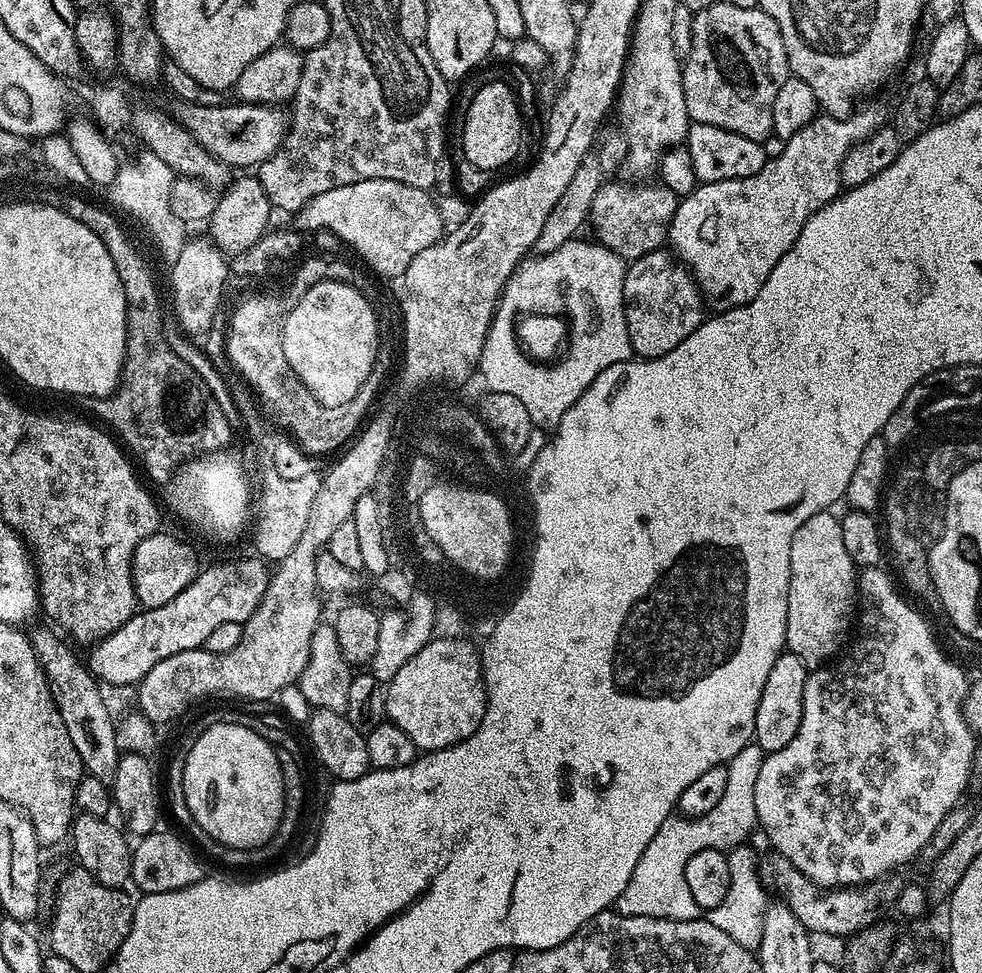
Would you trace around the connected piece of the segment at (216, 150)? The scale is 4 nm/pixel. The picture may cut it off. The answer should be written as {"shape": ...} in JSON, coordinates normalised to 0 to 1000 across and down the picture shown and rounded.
{"shape":[[[179,103],[174,118],[213,156],[217,164],[225,164],[240,175],[253,175],[275,163],[285,153],[294,126],[285,117],[284,110],[276,107],[196,107]]]}

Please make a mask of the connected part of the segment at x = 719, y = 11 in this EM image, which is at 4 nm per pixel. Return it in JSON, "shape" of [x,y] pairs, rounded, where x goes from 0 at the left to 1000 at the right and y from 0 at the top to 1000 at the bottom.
{"shape":[[[734,2],[731,6],[722,6],[720,10],[708,13],[705,17],[705,46],[703,55],[696,63],[697,71],[697,96],[699,97],[699,113],[702,124],[706,127],[718,127],[719,129],[735,129],[735,134],[743,134],[747,138],[756,138],[756,142],[777,145],[781,140],[787,139],[788,129],[788,101],[792,98],[792,91],[796,89],[796,84],[803,80],[802,61],[800,60],[800,47],[796,43],[796,35],[792,31],[792,23],[784,18],[771,6],[764,10],[756,10],[756,6],[743,6],[739,2]]]}

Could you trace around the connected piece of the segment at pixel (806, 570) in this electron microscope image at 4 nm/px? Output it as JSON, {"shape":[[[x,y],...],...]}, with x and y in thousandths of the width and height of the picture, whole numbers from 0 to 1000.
{"shape":[[[840,524],[829,528],[829,532],[821,532],[821,536],[813,541],[804,557],[804,606],[798,661],[801,669],[817,676],[817,680],[825,689],[842,683],[852,673],[850,670],[855,665],[860,665],[859,657],[863,654],[865,657],[869,649],[870,630],[874,625],[874,585],[862,566],[862,560],[857,558],[855,530],[846,530],[847,528],[846,525]]]}

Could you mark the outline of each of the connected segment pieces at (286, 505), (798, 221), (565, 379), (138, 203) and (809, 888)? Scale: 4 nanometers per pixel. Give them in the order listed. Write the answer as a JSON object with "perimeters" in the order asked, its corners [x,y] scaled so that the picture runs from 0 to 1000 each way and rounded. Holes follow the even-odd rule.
{"perimeters":[[[[276,483],[270,484],[269,487],[269,498],[263,502],[265,527],[262,525],[259,530],[261,544],[257,547],[257,559],[261,562],[262,572],[273,578],[283,578],[291,573],[291,569],[295,569],[299,561],[303,561],[312,545],[312,532],[316,532],[316,524],[320,520],[320,508],[324,508],[326,489],[321,487],[299,494],[287,491]]],[[[884,107],[881,111],[873,110],[867,119],[858,121],[842,117],[832,118],[820,132],[813,134],[813,138],[802,143],[796,162],[781,165],[772,179],[739,187],[710,188],[709,194],[689,209],[686,228],[682,228],[680,237],[683,258],[696,268],[713,293],[714,301],[724,311],[726,308],[731,314],[730,318],[740,319],[762,312],[772,302],[772,298],[780,294],[784,277],[788,277],[796,261],[800,261],[800,257],[809,253],[823,224],[855,200],[855,172],[862,158],[874,146],[878,146],[897,131],[901,123],[902,115],[900,119],[899,113],[892,107]]],[[[580,246],[574,252],[569,253],[568,257],[564,257],[563,260],[556,261],[555,263],[535,266],[530,274],[521,281],[521,285],[517,287],[517,293],[513,296],[513,301],[509,304],[509,310],[505,314],[505,321],[501,324],[501,333],[497,336],[493,359],[489,365],[487,382],[488,385],[493,385],[494,400],[497,403],[510,403],[511,405],[520,405],[522,409],[527,409],[527,413],[532,413],[532,417],[536,417],[536,422],[540,424],[543,437],[547,441],[558,440],[557,442],[564,442],[567,440],[572,434],[576,421],[580,421],[580,417],[585,417],[585,413],[589,413],[589,409],[599,400],[601,393],[605,393],[605,388],[609,388],[609,384],[613,384],[613,380],[617,380],[617,376],[625,376],[634,370],[645,369],[646,366],[644,353],[642,351],[642,339],[637,335],[637,319],[635,318],[635,281],[637,279],[637,269],[632,263],[622,259],[620,255],[614,255],[610,249],[598,251],[597,248],[591,246]],[[525,321],[538,321],[540,323],[540,329],[564,329],[564,331],[568,331],[572,335],[570,356],[562,364],[558,364],[558,366],[544,364],[538,358],[538,354],[534,351],[532,339],[523,337]]],[[[148,155],[147,160],[141,164],[123,168],[120,179],[112,191],[114,206],[126,218],[131,218],[141,229],[147,230],[149,237],[155,242],[163,263],[168,267],[168,272],[174,273],[181,269],[181,261],[187,258],[189,246],[189,230],[182,226],[174,215],[175,190],[177,179],[165,162],[161,162],[153,155]]],[[[783,875],[783,880],[775,879],[772,884],[772,895],[774,904],[779,914],[791,917],[793,924],[809,935],[813,945],[819,949],[824,959],[836,958],[839,962],[859,962],[867,964],[879,954],[887,950],[895,949],[901,945],[900,941],[913,928],[915,920],[922,911],[922,901],[916,898],[905,898],[895,900],[884,909],[869,909],[867,913],[838,913],[830,909],[804,882],[800,882],[794,876]]]]}

